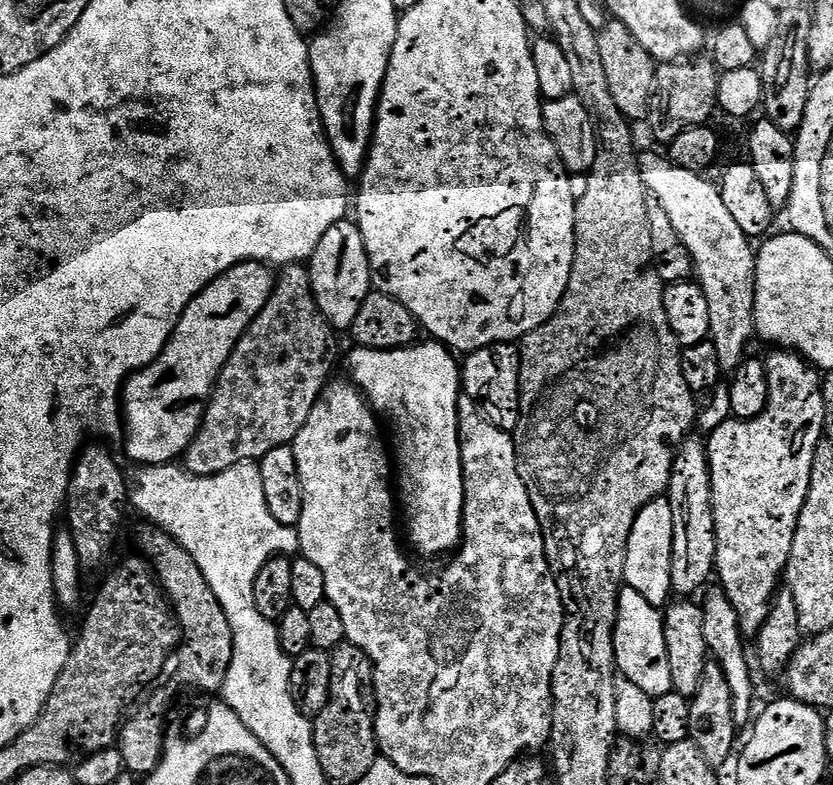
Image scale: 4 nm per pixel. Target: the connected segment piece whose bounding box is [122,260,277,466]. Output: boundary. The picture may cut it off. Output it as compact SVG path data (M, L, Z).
M248 260L245 264L239 264L230 270L226 270L226 274L222 274L214 282L210 282L210 286L206 286L206 290L202 290L202 294L198 294L198 298L194 298L194 302L190 302L190 306L184 311L183 318L178 322L170 342L162 350L162 354L158 359L150 366L146 366L141 372L136 372L133 376L128 377L122 393L122 420L126 425L126 440L128 436L128 456L132 460L137 460L140 463L138 465L170 464L179 461L183 457L185 450L190 446L190 442L196 437L196 432L199 430L201 422L204 421L204 412L208 408L209 400L212 399L216 380L222 374L222 370L226 366L234 346L244 337L244 331L252 325L254 318L258 318L258 314L264 309L268 299L272 297L272 291L276 288L277 277L275 275L272 276L271 271L273 272L273 269L269 265L259 264L256 260Z

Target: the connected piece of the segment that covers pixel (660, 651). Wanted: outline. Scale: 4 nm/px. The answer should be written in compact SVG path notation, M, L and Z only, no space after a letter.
M624 586L620 589L616 629L614 630L614 654L619 675L634 682L641 690L652 697L672 691L670 678L670 658L666 654L666 634L661 609L650 606L638 590Z

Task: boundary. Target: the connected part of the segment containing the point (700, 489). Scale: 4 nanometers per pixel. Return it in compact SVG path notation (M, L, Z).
M689 438L680 445L672 467L672 477L668 483L666 499L670 502L674 514L672 557L670 558L672 590L677 597L692 598L695 597L694 594L700 587L699 592L709 583L708 579L713 579L716 570L716 531L714 530L714 510L712 509L712 483L710 482L708 450L703 439Z

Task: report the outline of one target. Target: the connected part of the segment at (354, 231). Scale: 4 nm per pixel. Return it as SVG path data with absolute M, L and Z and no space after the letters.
M345 218L330 226L330 230L326 230L322 237L322 242L318 242L318 250L314 250L310 271L318 310L328 319L330 327L333 330L351 329L354 318L358 318L358 310L362 310L362 304L374 288L372 267L368 261L366 242L360 233L359 223Z

